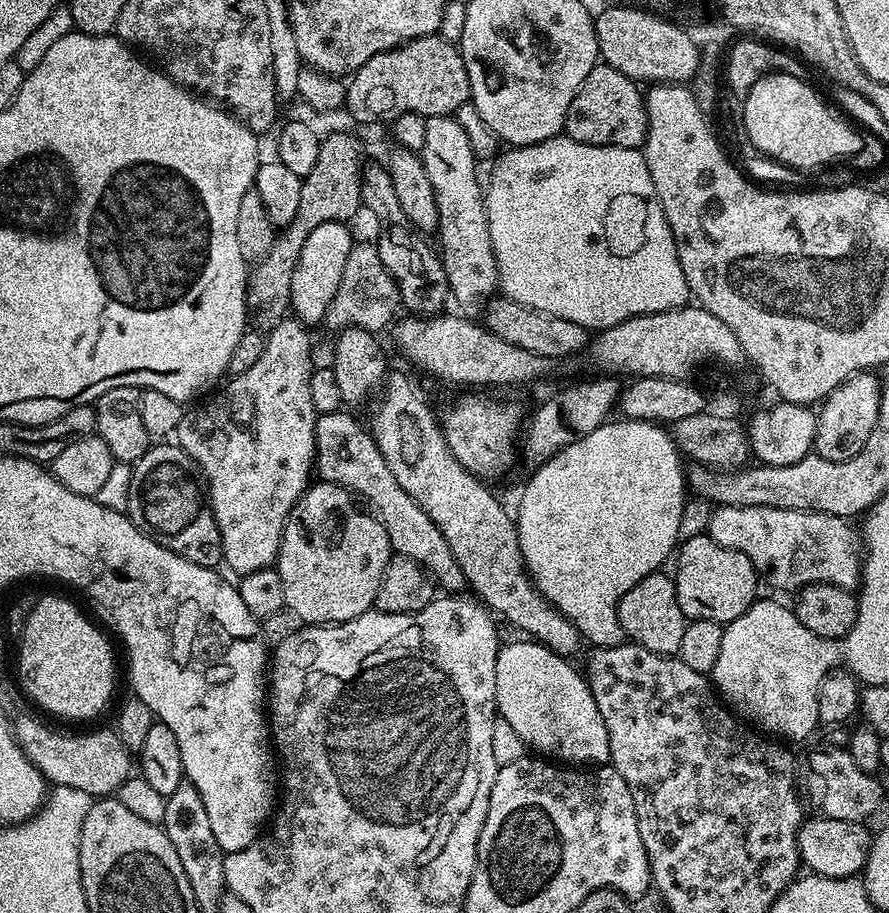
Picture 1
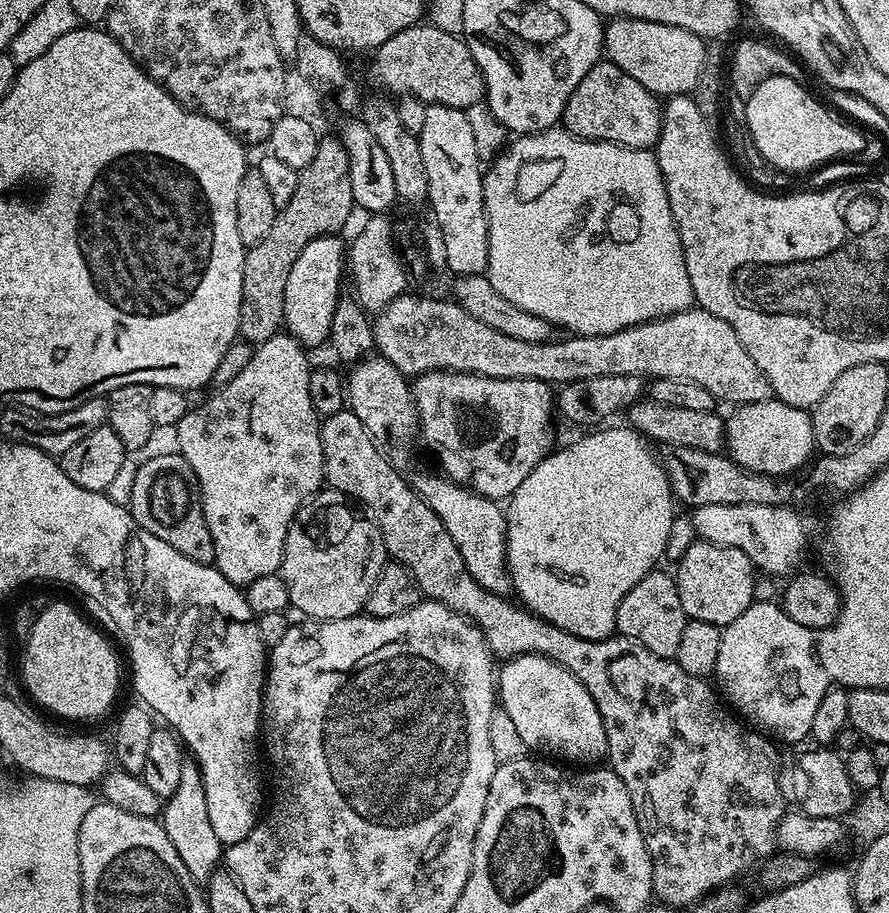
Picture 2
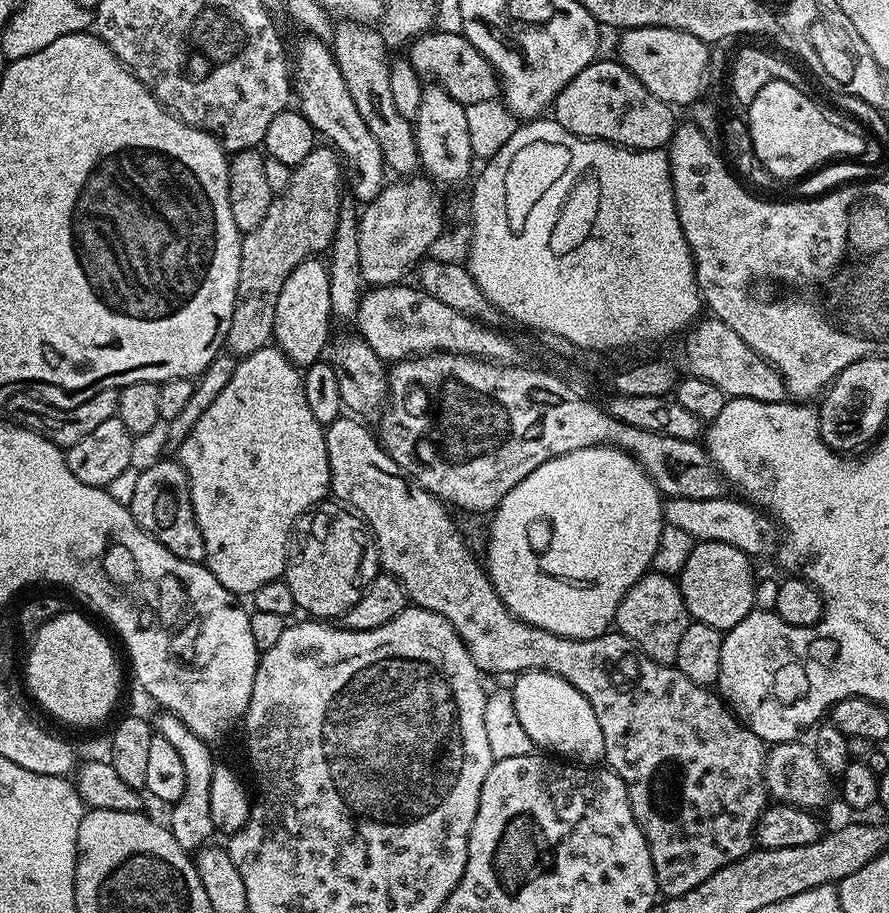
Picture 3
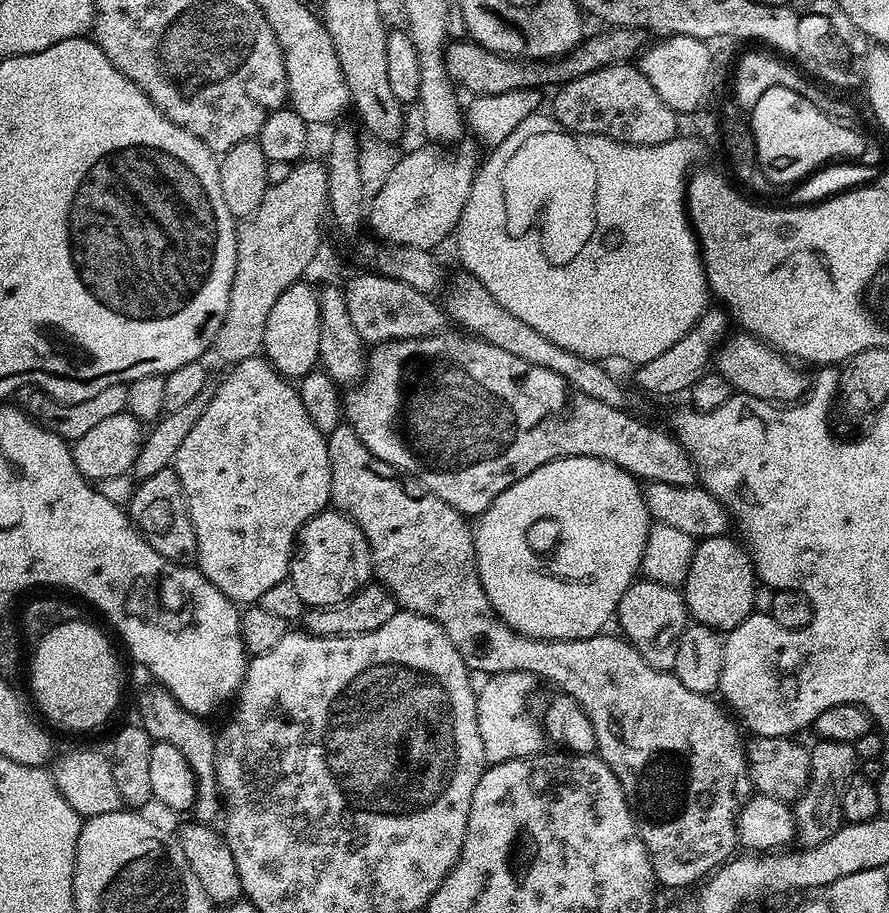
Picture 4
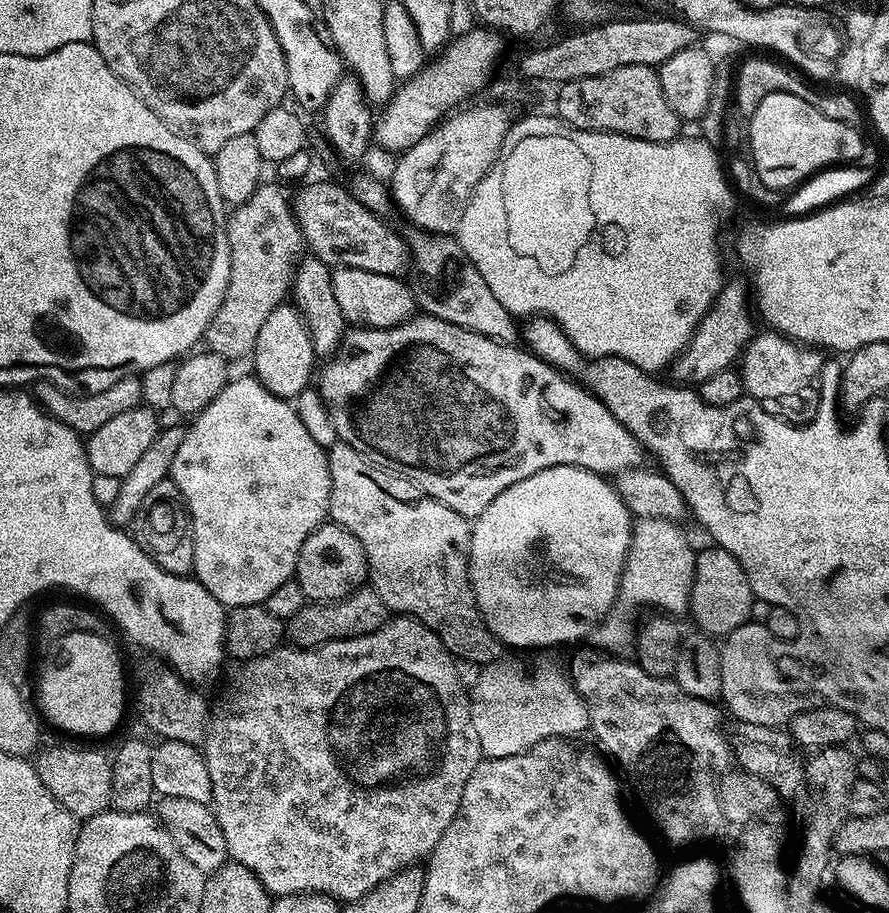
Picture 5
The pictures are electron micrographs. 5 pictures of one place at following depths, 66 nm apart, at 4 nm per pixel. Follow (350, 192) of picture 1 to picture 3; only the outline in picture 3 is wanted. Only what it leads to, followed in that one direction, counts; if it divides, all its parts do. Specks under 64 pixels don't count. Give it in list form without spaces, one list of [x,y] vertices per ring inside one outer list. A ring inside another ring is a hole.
[[[318,146],[301,164],[291,169],[292,180],[284,192],[273,199],[266,218],[252,232],[243,233],[240,241],[240,269],[234,318],[226,348],[231,355],[243,358],[273,343],[274,309],[286,278],[306,259],[329,251],[338,226],[342,201],[342,161],[335,148]]]

